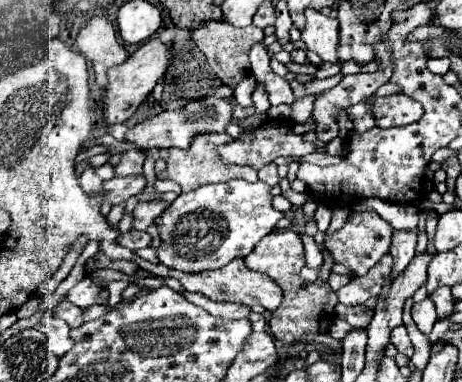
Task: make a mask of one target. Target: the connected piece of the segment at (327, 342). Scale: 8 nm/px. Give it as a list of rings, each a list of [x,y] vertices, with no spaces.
[[[273,231],[273,233],[265,235],[253,247],[253,251],[245,257],[245,265],[253,271],[261,271],[261,273],[269,275],[283,291],[282,303],[275,309],[275,313],[271,315],[271,321],[269,321],[269,329],[271,329],[273,337],[277,337],[283,343],[305,341],[305,343],[325,345],[333,353],[341,351],[341,343],[329,335],[337,295],[327,285],[327,289],[323,291],[323,295],[327,293],[327,307],[318,307],[317,300],[309,299],[309,295],[302,294],[304,289],[307,290],[307,284],[299,279],[299,271],[305,265],[305,257],[303,257],[303,243],[301,243],[301,237],[297,233],[293,233],[293,231]]]

